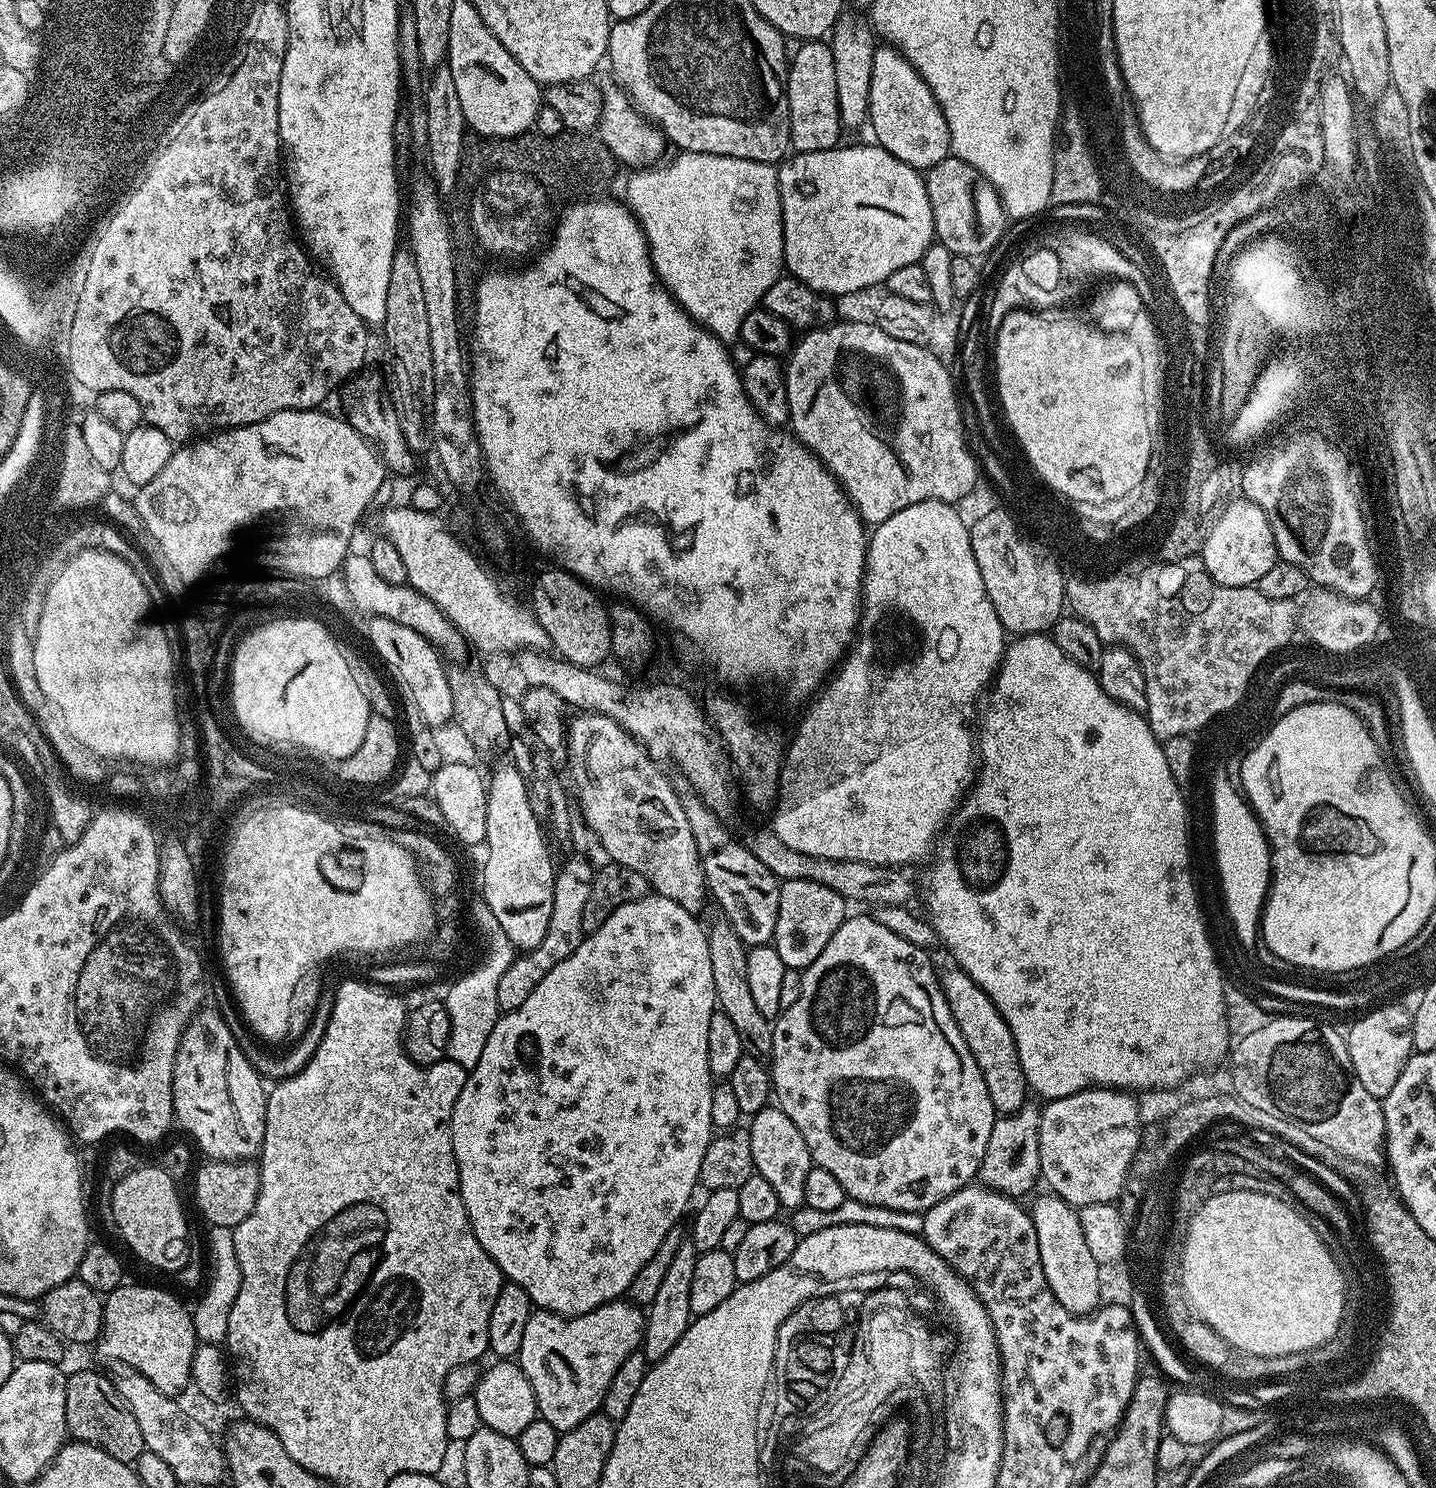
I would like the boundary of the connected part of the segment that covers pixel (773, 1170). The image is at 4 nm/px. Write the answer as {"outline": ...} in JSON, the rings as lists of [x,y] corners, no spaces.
{"outline":[[[769,1106],[751,1117],[747,1125],[750,1134],[750,1151],[754,1153],[756,1172],[774,1186],[774,1194],[778,1194],[781,1209],[795,1210],[805,1207],[804,1186],[806,1174],[814,1167],[812,1155],[806,1146],[806,1138],[802,1138],[798,1126],[786,1118],[786,1114],[778,1106]]]}

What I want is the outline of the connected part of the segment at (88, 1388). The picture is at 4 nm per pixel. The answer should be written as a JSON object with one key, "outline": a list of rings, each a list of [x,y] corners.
{"outline":[[[76,1372],[66,1382],[66,1426],[73,1441],[98,1446],[118,1458],[118,1462],[135,1465],[136,1459],[146,1450],[141,1427],[131,1408],[116,1389],[113,1381],[100,1372]]]}

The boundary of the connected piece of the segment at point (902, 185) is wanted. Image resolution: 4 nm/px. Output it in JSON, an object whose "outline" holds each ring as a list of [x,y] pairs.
{"outline":[[[875,142],[869,144],[852,144],[849,148],[837,146],[830,150],[818,150],[817,152],[796,152],[789,155],[778,168],[778,190],[782,198],[782,230],[784,231],[784,267],[794,278],[798,278],[806,286],[810,286],[815,292],[820,292],[829,298],[836,296],[848,296],[851,292],[860,292],[863,288],[872,288],[875,284],[883,285],[899,270],[901,266],[910,266],[920,263],[926,250],[936,240],[934,230],[934,210],[930,206],[930,194],[926,194],[924,176],[915,168],[911,168],[906,162],[894,158]]]}

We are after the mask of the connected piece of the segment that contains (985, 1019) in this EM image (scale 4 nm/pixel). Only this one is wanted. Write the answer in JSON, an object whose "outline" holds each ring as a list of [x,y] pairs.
{"outline":[[[949,968],[949,972],[939,973],[938,979],[950,1006],[950,1014],[962,1038],[966,1038],[966,1046],[970,1046],[970,1054],[974,1054],[978,1070],[982,1070],[982,1082],[986,1082],[986,1091],[990,1094],[994,1110],[1000,1116],[1009,1116],[1030,1100],[1026,1074],[1022,1074],[1022,1062],[1018,1062],[1018,1046],[1014,1042],[1014,1034],[1010,1034],[1006,1018],[998,1014],[994,1002],[990,1002],[988,995],[960,968]]]}

